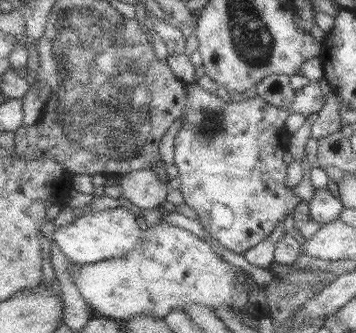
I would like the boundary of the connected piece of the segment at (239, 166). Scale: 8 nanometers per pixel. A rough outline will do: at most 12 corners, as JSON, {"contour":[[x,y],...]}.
{"contour":[[187,87],[175,165],[184,203],[243,255],[307,196],[287,186],[293,113]]}

